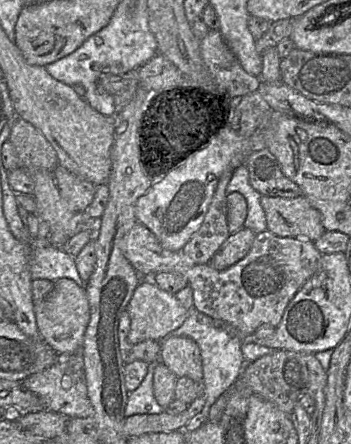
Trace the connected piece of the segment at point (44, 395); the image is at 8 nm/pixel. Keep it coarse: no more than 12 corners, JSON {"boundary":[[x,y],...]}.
{"boundary":[[58,354],[24,388],[45,410],[93,418],[81,354]]}

